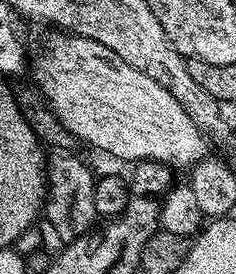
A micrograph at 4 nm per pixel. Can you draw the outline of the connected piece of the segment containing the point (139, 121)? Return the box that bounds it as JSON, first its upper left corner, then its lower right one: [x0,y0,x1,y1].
[32,31,210,167]

